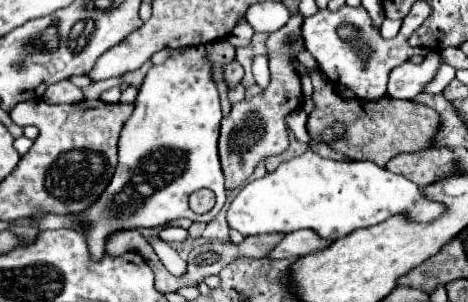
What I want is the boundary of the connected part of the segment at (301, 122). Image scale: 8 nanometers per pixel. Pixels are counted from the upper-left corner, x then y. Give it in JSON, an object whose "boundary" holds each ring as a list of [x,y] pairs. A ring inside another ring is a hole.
{"boundary":[[[302,108],[288,118],[288,124],[290,124],[292,132],[296,134],[296,138],[298,138],[300,142],[310,142],[310,136],[308,136],[308,132],[306,132],[306,118],[308,118],[308,116],[306,116],[306,112],[304,112]]]}

